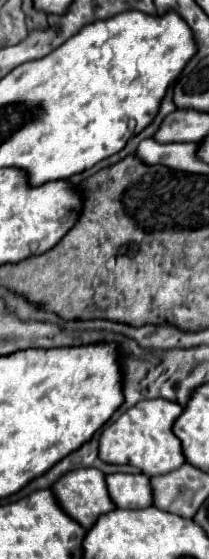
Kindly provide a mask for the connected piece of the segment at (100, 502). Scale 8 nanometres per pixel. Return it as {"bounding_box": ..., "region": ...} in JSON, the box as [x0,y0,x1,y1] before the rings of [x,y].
{"bounding_box":[52,468,116,530],"region":[[[80,468],[64,474],[52,486],[52,492],[64,512],[86,530],[94,526],[96,518],[116,508],[108,494],[106,476],[96,468]]]}

